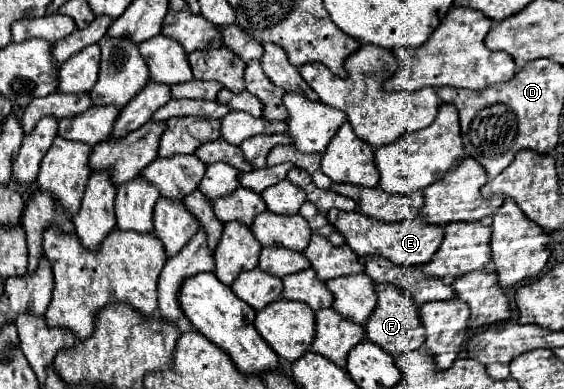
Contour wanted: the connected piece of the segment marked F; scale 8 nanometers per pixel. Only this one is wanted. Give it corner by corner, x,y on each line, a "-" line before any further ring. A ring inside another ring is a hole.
389,283
375,285
375,295
377,295
377,307
373,309
373,313
365,323
365,339
379,345
393,357
417,351
423,345
423,333
425,333
419,323
419,307
413,303
413,299
407,299
403,291
391,287

